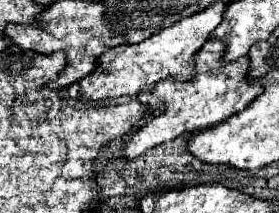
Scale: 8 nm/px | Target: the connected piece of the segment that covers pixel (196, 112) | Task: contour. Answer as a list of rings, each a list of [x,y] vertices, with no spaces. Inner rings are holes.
[[[213,38],[195,56],[195,74],[197,76],[193,76],[191,80],[167,78],[165,82],[155,84],[153,94],[163,98],[165,112],[161,116],[151,118],[131,138],[131,142],[123,150],[125,158],[129,158],[129,160],[139,158],[145,150],[149,150],[153,146],[159,146],[163,142],[175,140],[183,132],[197,132],[197,130],[203,130],[203,128],[217,126],[217,124],[225,122],[229,116],[245,110],[261,94],[263,84],[261,82],[251,82],[247,78],[247,70],[249,70],[247,54],[243,58],[235,60],[235,62],[229,62],[227,66],[223,66],[223,62],[219,62],[221,56],[223,56],[223,42]]]

